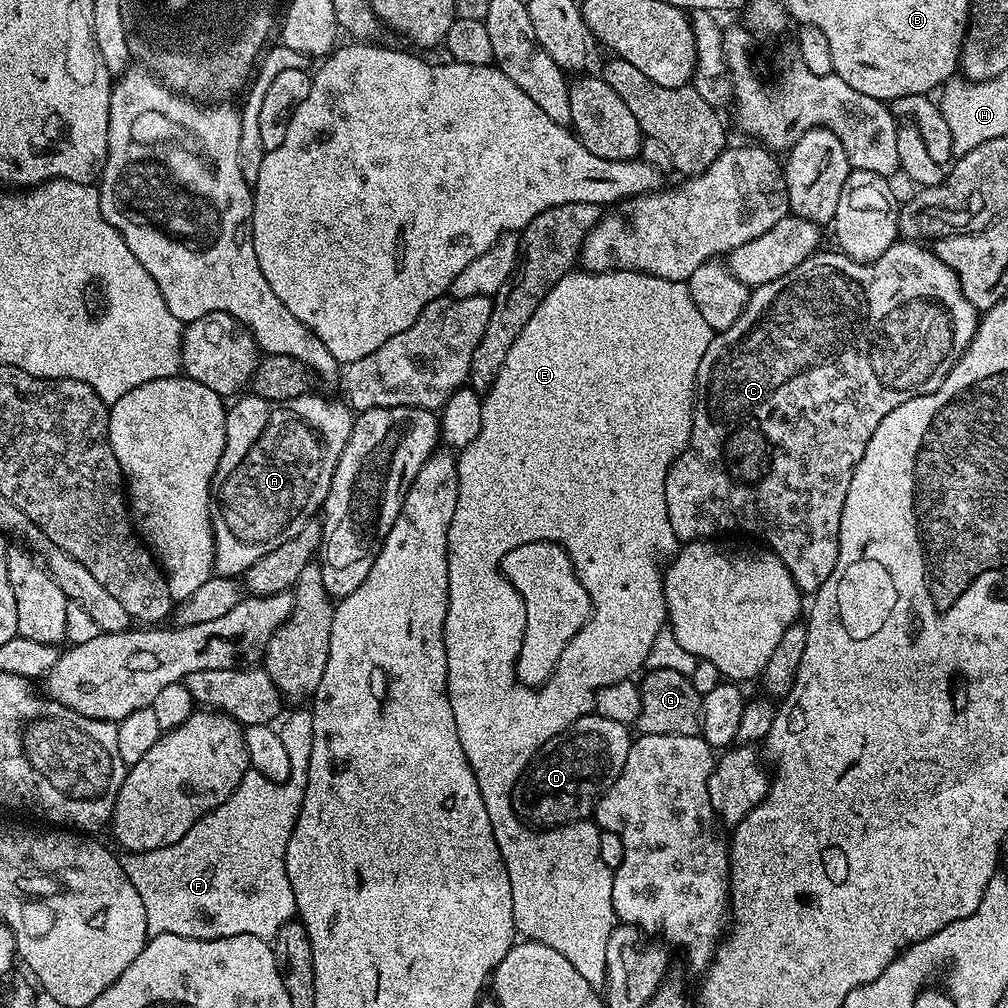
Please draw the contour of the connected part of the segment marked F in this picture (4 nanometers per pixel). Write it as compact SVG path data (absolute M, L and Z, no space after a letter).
M308 710L286 716L283 717L284 725L279 725L278 731L286 746L286 754L290 754L292 769L283 784L275 784L261 772L249 770L230 798L194 822L194 826L190 826L178 842L123 857L126 874L130 882L134 882L134 890L138 890L142 897L142 906L146 906L146 926L152 936L178 934L195 940L217 940L250 934L271 942L276 939L281 926L296 916L294 890L286 874L286 846L296 819L300 817L302 798L306 794L310 754L314 746L314 722Z

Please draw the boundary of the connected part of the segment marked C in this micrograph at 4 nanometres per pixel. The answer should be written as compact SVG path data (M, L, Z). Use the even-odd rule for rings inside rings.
M897 242L880 258L868 264L854 261L839 250L820 250L806 258L806 262L794 266L790 274L782 274L782 278L774 278L774 282L757 284L751 289L748 305L746 310L742 310L738 322L715 333L706 354L702 354L702 366L698 366L696 379L696 413L692 419L692 437L688 447L676 457L666 474L666 510L677 541L703 540L715 537L715 532L724 532L727 528L745 528L761 536L768 543L765 545L778 558L782 558L801 593L815 594L822 582L830 578L838 562L840 523L842 506L846 506L846 490L850 490L850 478L854 478L854 470L858 462L862 462L862 454L866 454L866 446L870 438L874 438L878 422L882 422L882 418L886 418L886 414L890 414L890 410L902 402L934 394L934 390L946 382L946 374L950 374L950 370L976 337L978 310L966 298L954 270L938 259L935 251L928 249L927 252L924 248L927 247L916 242Z

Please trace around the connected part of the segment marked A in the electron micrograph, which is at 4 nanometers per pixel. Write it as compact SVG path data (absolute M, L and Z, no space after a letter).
M244 394L235 401L237 404L233 408L231 405L227 409L226 442L222 450L222 458L216 467L216 476L212 479L211 509L213 538L215 540L215 575L243 577L248 568L254 566L254 562L258 562L258 558L262 558L262 554L270 554L270 550L278 550L278 546L282 546L282 542L287 542L288 539L294 538L294 534L298 534L298 530L302 530L302 526L309 524L317 513L323 509L324 499L330 490L330 482L334 478L334 470L338 466L338 458L342 458L342 450L346 450L346 442L352 433L354 413L347 403L341 402L339 399L337 399L338 401L327 400L324 396L316 395L309 394L299 396L293 400L274 402L255 394Z

